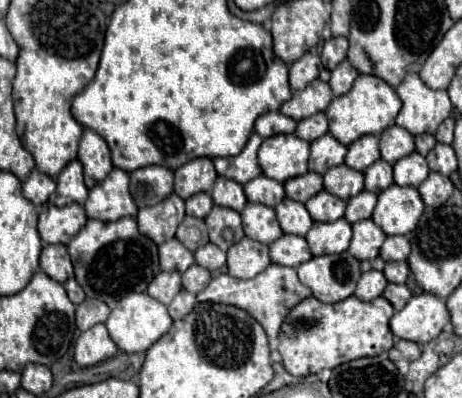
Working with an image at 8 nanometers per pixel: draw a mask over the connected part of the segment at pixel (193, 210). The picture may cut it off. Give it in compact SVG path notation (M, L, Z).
M201 192L201 194L195 194L195 196L187 198L185 204L187 204L187 216L205 218L213 208L213 198L209 194Z

